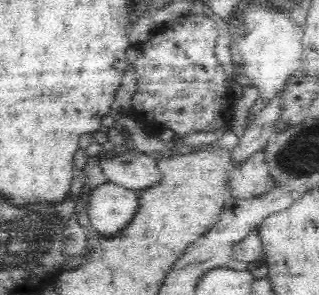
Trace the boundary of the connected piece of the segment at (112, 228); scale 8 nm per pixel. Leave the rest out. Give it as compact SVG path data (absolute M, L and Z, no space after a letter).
M108 181L89 192L86 208L91 228L103 236L113 236L129 226L137 206L138 191Z

